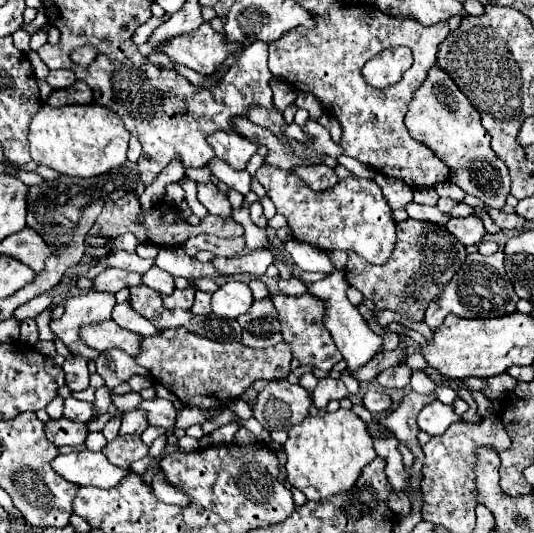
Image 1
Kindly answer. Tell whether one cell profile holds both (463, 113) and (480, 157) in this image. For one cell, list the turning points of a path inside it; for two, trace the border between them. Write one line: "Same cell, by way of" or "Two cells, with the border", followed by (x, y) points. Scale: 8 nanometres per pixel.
Same cell, by way of (472, 148)

